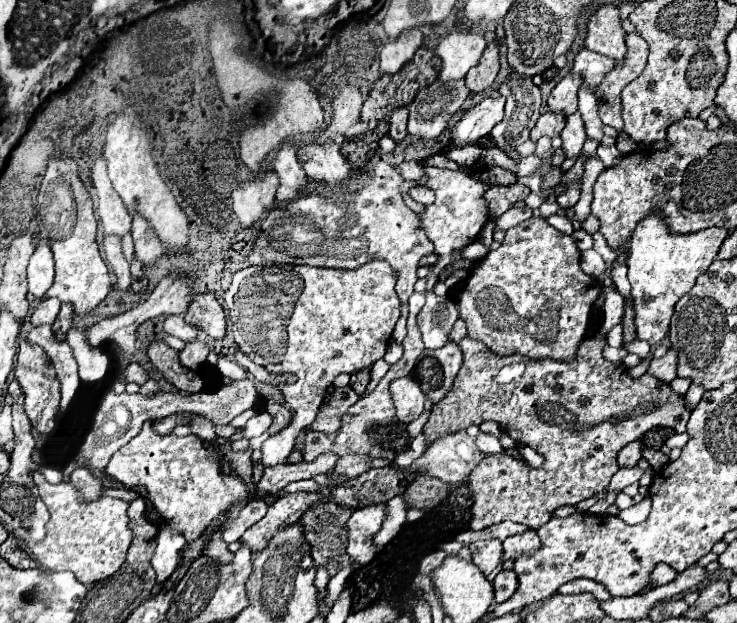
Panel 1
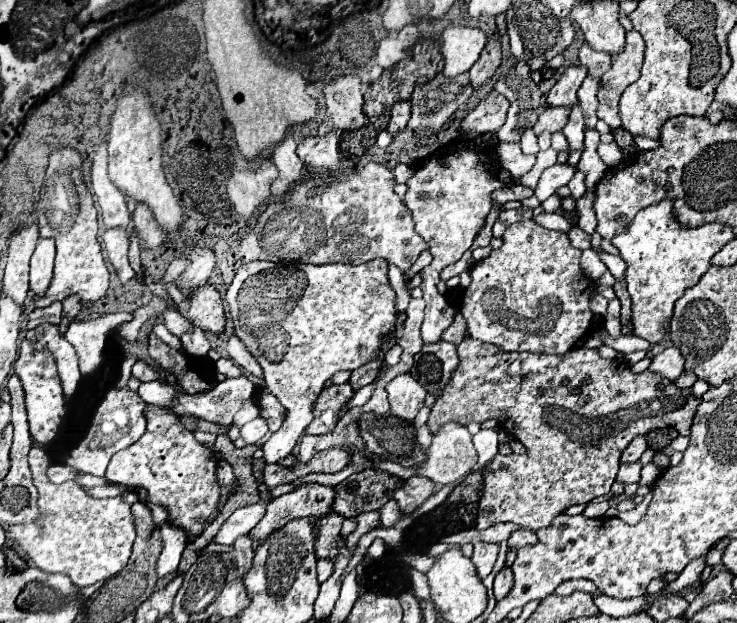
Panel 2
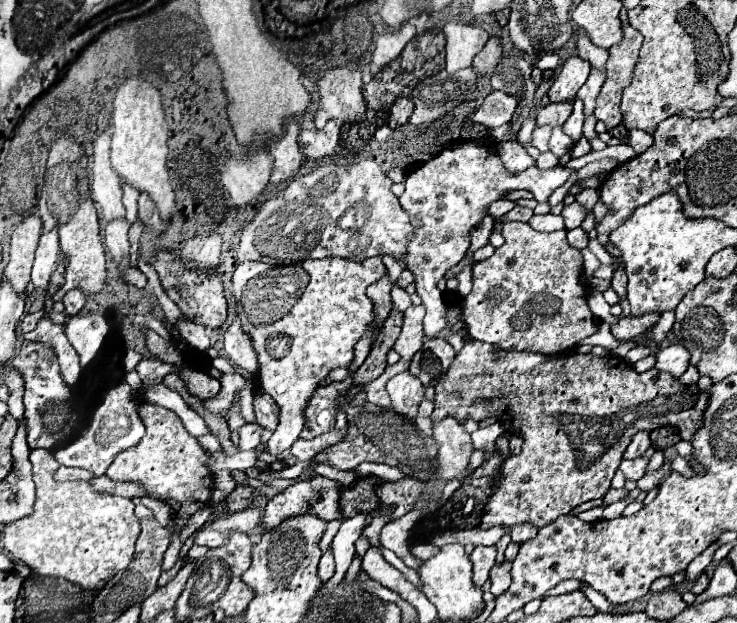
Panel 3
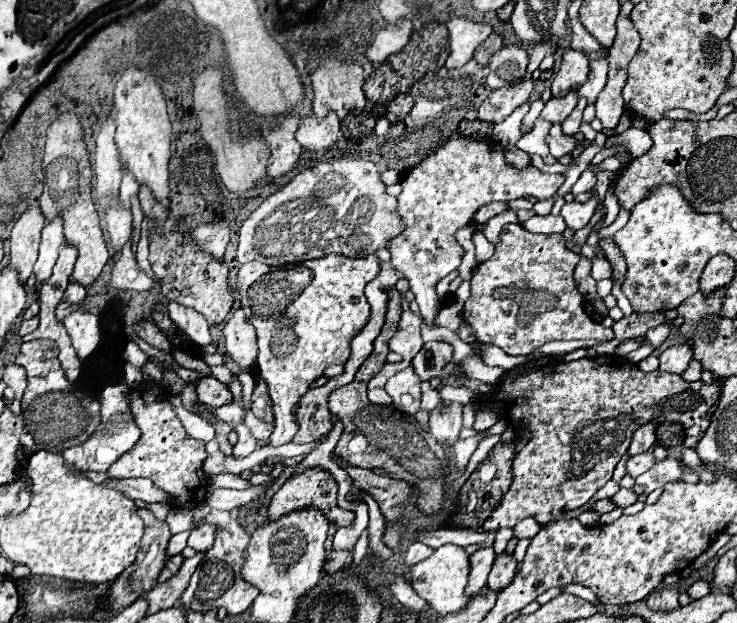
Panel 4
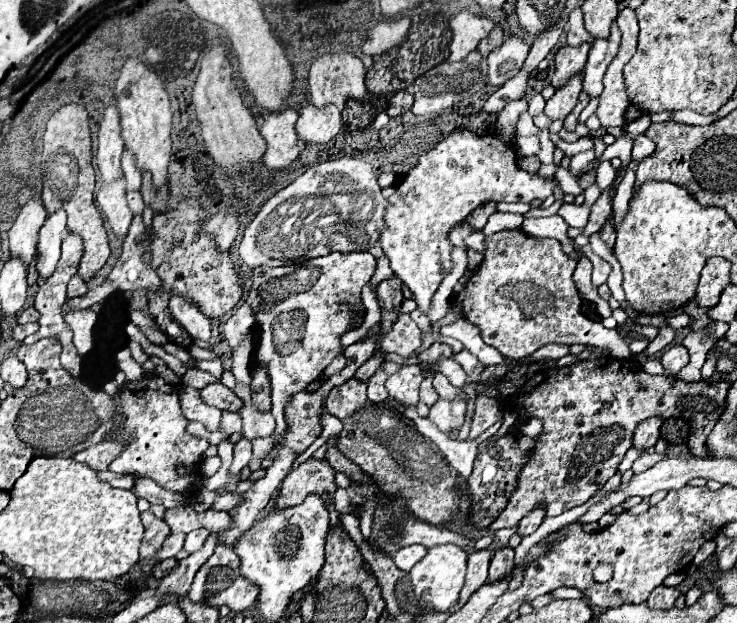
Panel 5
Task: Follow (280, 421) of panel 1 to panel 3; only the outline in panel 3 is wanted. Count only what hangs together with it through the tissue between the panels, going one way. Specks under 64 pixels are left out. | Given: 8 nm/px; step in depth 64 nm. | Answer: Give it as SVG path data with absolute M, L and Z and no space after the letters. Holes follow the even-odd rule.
M260 394L254 398L254 412L256 412L256 422L264 428L276 428L278 426L278 416L280 410L276 408L276 402L268 394Z

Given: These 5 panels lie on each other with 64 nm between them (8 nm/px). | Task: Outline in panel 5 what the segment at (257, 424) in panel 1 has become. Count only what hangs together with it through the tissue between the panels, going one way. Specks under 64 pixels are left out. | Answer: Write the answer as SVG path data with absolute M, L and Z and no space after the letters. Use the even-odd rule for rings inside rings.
M240 440L240 442L234 446L234 464L230 466L230 472L232 472L234 476L238 476L240 470L248 464L250 458L252 458L252 442Z

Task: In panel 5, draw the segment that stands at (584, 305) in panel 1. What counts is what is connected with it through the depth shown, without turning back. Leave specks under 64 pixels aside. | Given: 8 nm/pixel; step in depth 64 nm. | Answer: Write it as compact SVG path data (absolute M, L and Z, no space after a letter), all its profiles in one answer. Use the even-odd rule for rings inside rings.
M502 230L486 238L486 256L466 284L464 318L480 328L480 336L488 346L500 350L506 358L524 358L548 342L560 344L592 344L610 350L614 358L630 358L626 340L618 330L608 330L600 322L592 322L582 314L582 298L572 282L576 260L570 258L556 238L536 238L522 230Z

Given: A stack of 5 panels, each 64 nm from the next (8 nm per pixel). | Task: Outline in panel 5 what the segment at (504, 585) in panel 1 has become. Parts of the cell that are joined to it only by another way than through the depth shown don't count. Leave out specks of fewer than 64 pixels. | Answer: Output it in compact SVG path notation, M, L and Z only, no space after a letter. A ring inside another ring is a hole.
M500 548L500 550L496 550L494 556L492 556L492 562L490 562L488 582L502 580L504 576L510 574L510 570L514 570L514 550L512 548Z

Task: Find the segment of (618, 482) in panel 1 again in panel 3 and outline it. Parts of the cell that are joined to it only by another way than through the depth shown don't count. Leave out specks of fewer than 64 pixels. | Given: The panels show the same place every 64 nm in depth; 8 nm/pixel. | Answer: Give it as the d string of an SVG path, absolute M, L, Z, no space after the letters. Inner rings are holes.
M636 458L636 460L622 460L620 470L624 472L626 480L634 480L638 482L644 476L644 468L646 468L648 460L646 458Z

